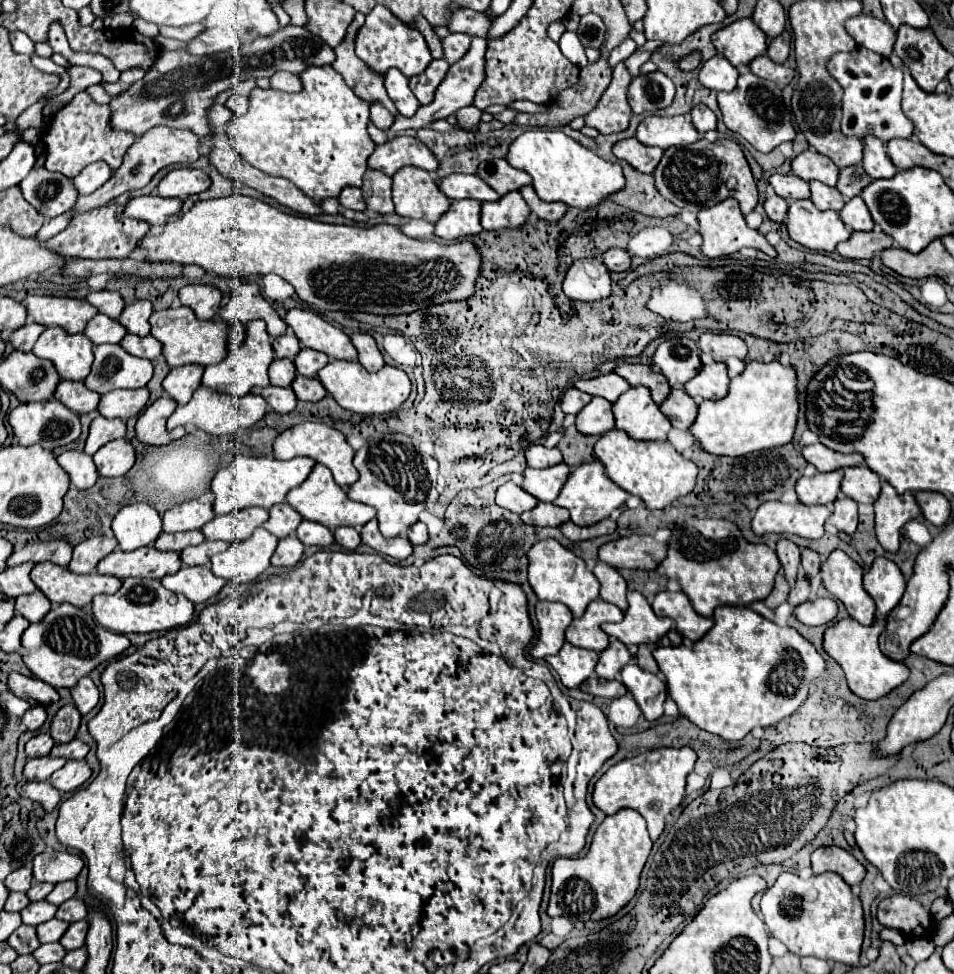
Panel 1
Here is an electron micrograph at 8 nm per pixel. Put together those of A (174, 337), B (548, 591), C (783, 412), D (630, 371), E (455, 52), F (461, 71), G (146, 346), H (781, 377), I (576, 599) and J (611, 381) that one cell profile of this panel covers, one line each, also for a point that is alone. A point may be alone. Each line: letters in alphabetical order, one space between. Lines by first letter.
A
B I
C H
D
E
F
G
J

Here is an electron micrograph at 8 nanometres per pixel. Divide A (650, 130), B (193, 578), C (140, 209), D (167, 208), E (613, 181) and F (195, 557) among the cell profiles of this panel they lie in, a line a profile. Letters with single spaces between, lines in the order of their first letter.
A
B
C D
E
F

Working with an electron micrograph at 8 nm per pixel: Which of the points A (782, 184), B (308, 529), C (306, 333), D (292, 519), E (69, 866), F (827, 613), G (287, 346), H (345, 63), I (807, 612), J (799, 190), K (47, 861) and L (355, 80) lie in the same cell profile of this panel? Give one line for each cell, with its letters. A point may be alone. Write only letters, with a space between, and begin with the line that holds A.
A J
B
C
D
E K
F I
G
H L

